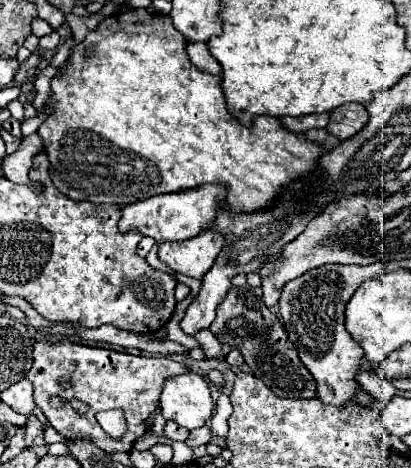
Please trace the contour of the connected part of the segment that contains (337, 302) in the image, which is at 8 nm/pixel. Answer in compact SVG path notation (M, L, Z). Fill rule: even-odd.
M376 262L372 266L326 264L288 282L282 290L278 306L284 320L284 330L288 332L288 338L296 344L304 366L312 372L312 376L316 376L318 398L326 404L342 406L344 402L352 400L358 388L356 370L360 368L360 358L364 356L364 352L344 328L344 308L356 292L358 284L380 274L384 274L382 262Z

